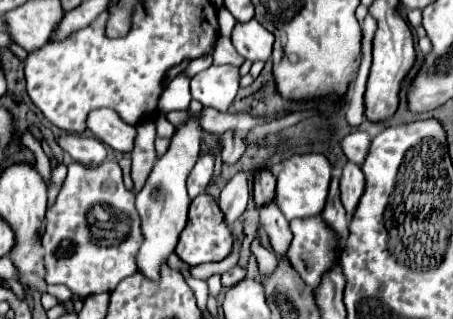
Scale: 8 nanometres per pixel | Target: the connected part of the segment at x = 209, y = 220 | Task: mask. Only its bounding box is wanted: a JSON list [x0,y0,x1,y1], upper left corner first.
[176,192,232,266]

